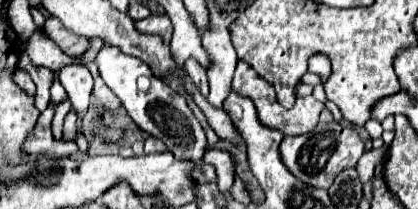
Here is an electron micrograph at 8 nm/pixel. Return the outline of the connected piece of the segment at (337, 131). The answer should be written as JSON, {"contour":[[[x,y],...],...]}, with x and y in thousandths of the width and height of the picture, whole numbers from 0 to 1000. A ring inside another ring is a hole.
{"contour":[[[763,584],[754,622],[720,651],[682,651],[672,679],[672,756],[682,794],[725,871],[739,871],[754,900],[787,900],[801,842],[825,813],[844,804],[868,737],[868,670],[844,670],[844,632],[811,603],[806,584]]]}

